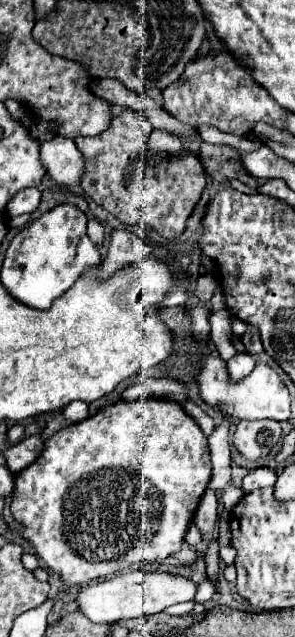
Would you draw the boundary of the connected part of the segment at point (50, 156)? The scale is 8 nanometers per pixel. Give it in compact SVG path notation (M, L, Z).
M55 136L49 142L41 142L41 158L55 186L75 186L81 182L85 162L73 138Z

